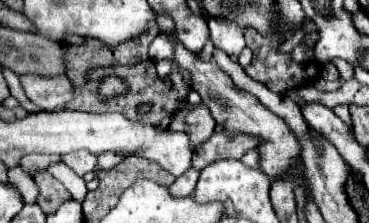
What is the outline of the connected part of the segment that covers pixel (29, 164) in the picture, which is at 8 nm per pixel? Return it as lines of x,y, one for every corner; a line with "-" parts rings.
31,153
31,155
25,155
23,161
21,161
21,169
29,175
35,175
37,171
41,169
47,169
51,163
59,161
59,157
49,157
49,155
39,155
39,153

